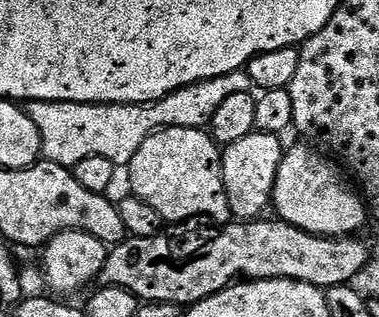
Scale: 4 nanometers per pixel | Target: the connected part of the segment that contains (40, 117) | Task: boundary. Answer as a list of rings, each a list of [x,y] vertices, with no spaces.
[[[246,71],[221,75],[189,87],[181,87],[165,99],[148,105],[82,105],[72,101],[29,101],[25,108],[29,119],[41,135],[42,156],[46,160],[74,167],[81,159],[101,155],[117,167],[130,166],[133,155],[141,151],[141,143],[161,129],[203,129],[210,126],[213,111],[224,99],[252,92],[253,86]]]

